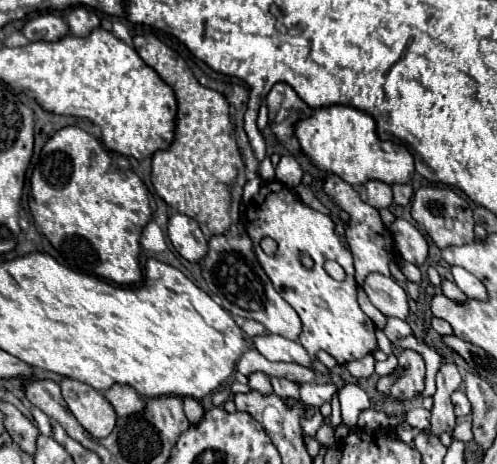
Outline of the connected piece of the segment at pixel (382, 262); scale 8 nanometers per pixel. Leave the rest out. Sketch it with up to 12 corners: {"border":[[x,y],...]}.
{"border":[[328,174],[324,192],[350,216],[346,240],[356,282],[390,276],[396,256],[378,210],[342,178]]}

